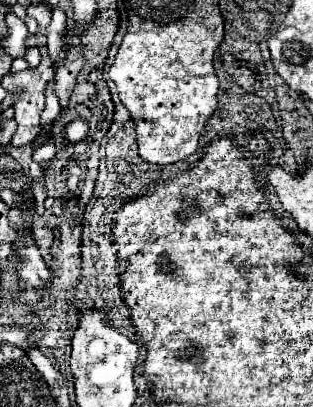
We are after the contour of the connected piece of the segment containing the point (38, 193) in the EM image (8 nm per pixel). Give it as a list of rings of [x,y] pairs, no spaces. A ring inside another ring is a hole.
[[[33,180],[32,188],[37,205],[36,214],[41,216],[43,213],[45,213],[44,201],[48,196],[47,190],[40,182],[36,180]]]

